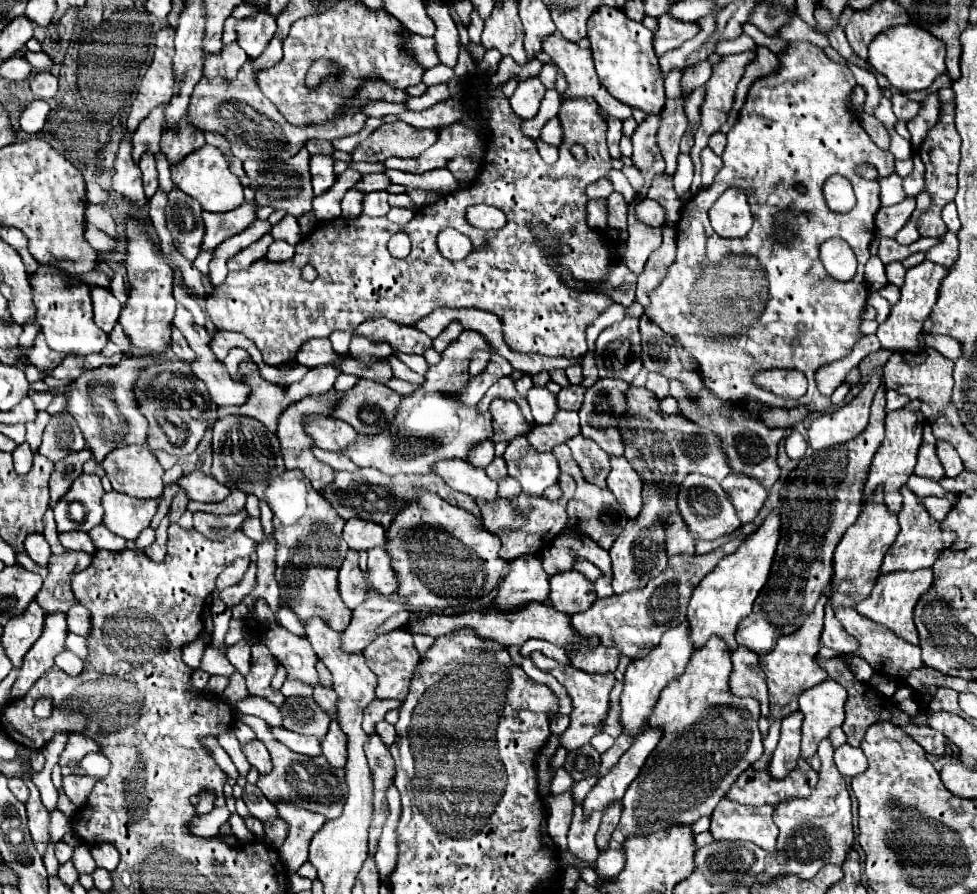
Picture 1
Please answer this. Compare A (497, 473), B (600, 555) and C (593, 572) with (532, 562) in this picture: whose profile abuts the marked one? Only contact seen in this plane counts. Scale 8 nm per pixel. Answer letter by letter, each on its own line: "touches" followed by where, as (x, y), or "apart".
A: apart
B: touches (543, 566)
C: apart

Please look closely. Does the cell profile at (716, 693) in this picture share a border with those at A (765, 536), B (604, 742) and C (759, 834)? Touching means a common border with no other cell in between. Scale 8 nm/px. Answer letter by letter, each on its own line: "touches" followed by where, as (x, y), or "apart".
A: touches (717, 637)
B: apart
C: touches (717, 804)

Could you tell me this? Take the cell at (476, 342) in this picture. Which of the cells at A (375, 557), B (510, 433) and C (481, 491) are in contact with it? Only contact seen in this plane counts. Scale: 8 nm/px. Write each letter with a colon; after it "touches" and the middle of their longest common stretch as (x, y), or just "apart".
A: apart
B: touches (491, 424)
C: touches (449, 459)

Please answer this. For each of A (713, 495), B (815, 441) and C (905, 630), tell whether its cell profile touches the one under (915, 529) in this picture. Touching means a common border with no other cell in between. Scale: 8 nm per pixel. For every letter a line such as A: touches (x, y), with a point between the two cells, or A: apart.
A: apart
B: apart
C: touches (904, 570)

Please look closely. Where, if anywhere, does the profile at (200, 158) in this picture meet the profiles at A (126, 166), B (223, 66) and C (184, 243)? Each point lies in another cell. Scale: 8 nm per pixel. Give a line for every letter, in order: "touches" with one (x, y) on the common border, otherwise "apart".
A: apart
B: apart
C: touches (190, 196)

